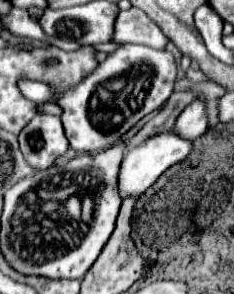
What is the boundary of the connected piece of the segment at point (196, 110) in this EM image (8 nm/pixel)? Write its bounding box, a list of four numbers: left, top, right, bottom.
[176,98,208,138]

